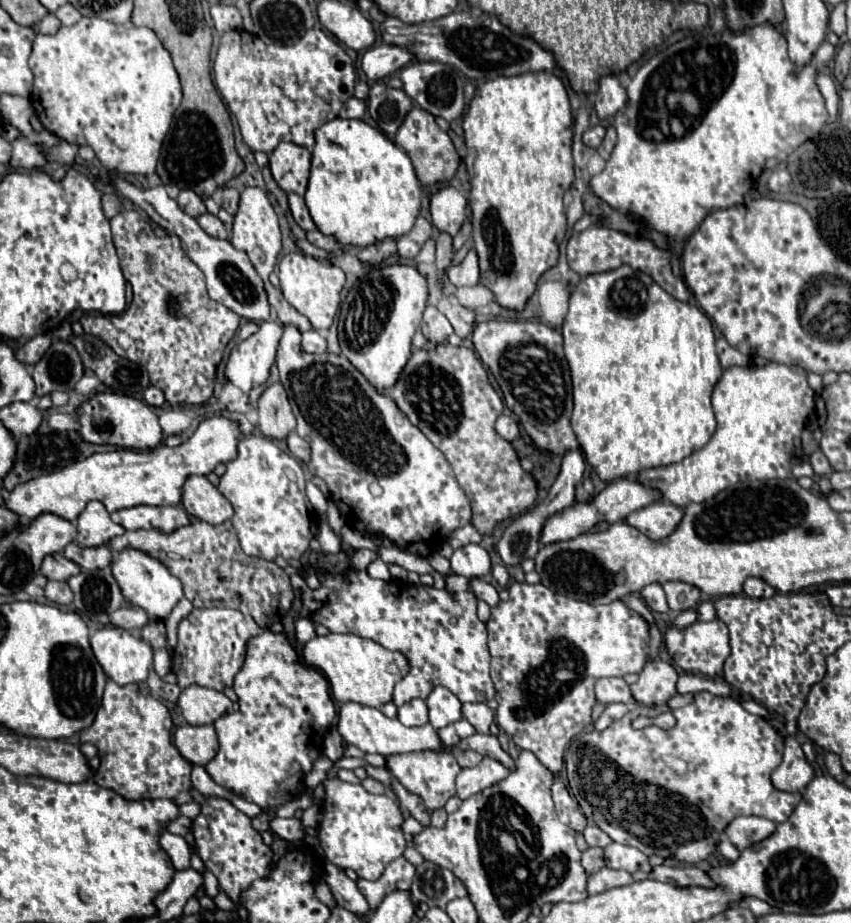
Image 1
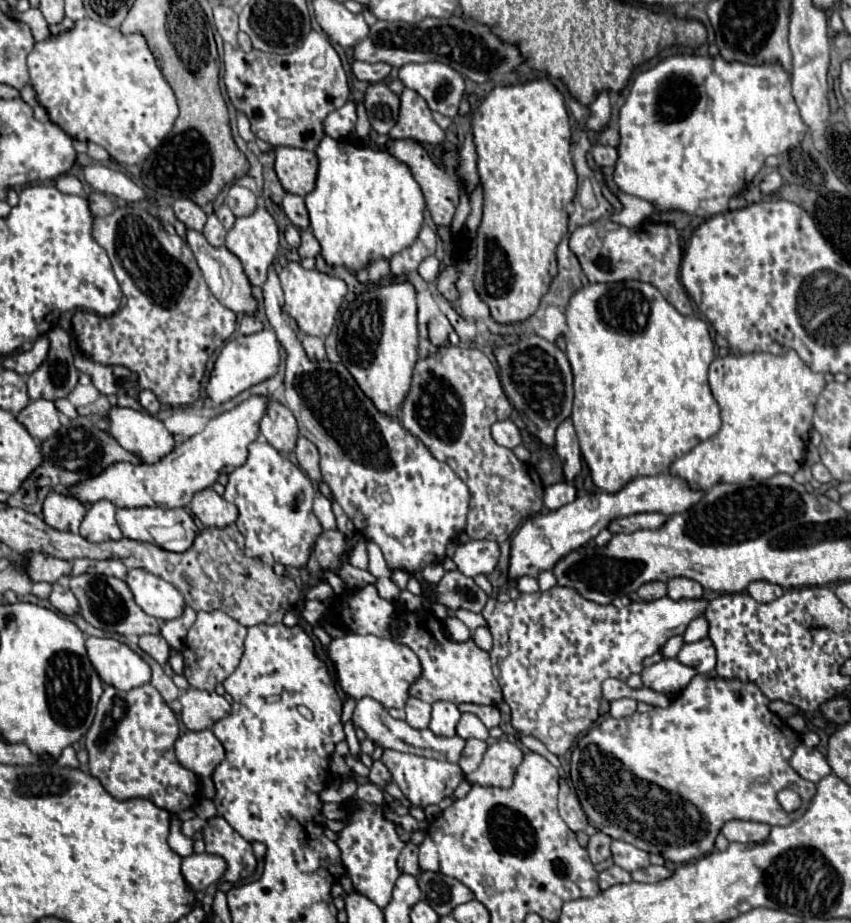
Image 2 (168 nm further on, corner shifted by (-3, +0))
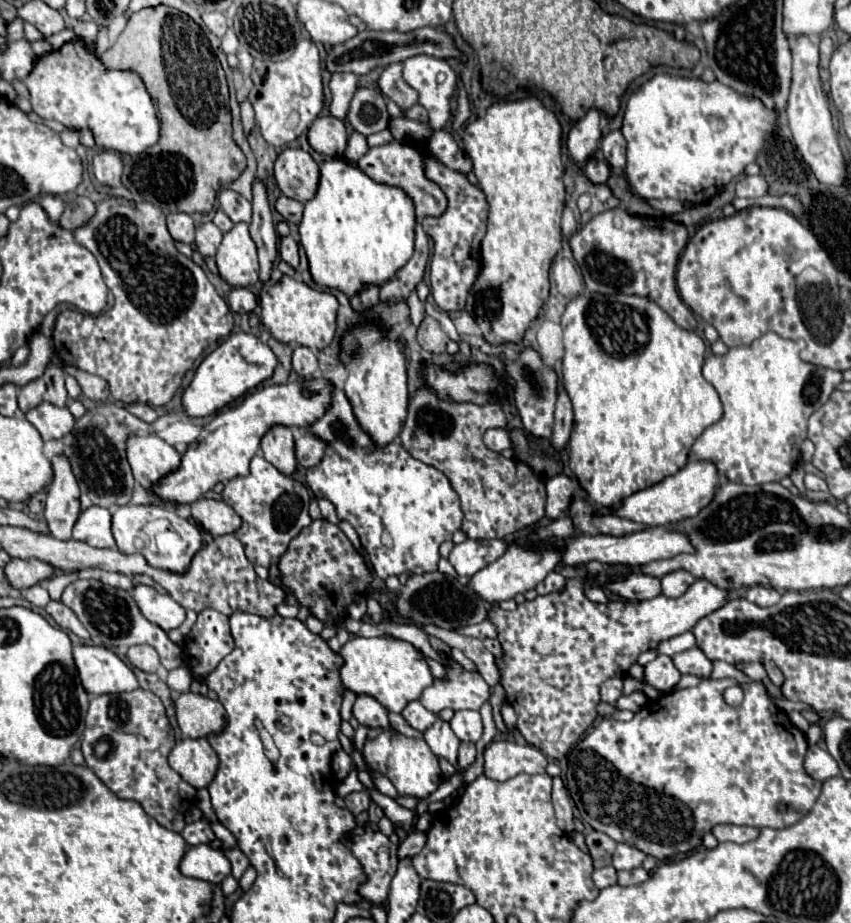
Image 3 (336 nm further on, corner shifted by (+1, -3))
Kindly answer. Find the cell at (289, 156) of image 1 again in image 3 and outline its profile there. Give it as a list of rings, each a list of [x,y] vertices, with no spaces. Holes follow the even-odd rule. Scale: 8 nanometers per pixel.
[[[286,148],[274,162],[274,176],[284,196],[308,202],[316,194],[320,170],[308,152]]]

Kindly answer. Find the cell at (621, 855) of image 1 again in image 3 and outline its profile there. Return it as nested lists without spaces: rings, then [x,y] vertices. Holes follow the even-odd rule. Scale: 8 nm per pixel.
[[[618,844],[616,852],[614,852],[614,860],[612,860],[612,866],[616,870],[634,870],[638,866],[642,866],[646,854],[630,844]]]

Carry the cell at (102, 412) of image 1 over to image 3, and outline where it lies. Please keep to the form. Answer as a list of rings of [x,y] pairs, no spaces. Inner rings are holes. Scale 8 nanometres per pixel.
[[[148,434],[148,436],[132,436],[128,440],[128,462],[132,466],[132,474],[136,482],[154,496],[152,486],[168,476],[170,472],[178,470],[180,454],[162,438]]]

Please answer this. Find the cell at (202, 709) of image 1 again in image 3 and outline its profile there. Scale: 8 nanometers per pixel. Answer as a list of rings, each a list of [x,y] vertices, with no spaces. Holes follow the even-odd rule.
[[[184,692],[174,706],[184,738],[206,738],[222,732],[226,726],[226,710],[218,700]]]

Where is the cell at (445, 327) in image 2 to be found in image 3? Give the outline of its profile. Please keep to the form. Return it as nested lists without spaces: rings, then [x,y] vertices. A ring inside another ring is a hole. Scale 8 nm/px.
[[[426,316],[426,318],[422,320],[422,324],[418,326],[418,344],[420,344],[424,350],[432,352],[432,354],[442,354],[442,352],[446,352],[448,340],[450,340],[450,338],[442,332],[440,324],[438,324],[434,318],[430,318],[430,316]]]

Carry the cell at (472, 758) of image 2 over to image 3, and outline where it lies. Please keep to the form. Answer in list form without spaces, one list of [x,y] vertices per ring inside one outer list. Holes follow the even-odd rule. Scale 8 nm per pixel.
[[[460,742],[460,752],[458,752],[458,768],[468,768],[476,758],[476,748],[474,744]]]

